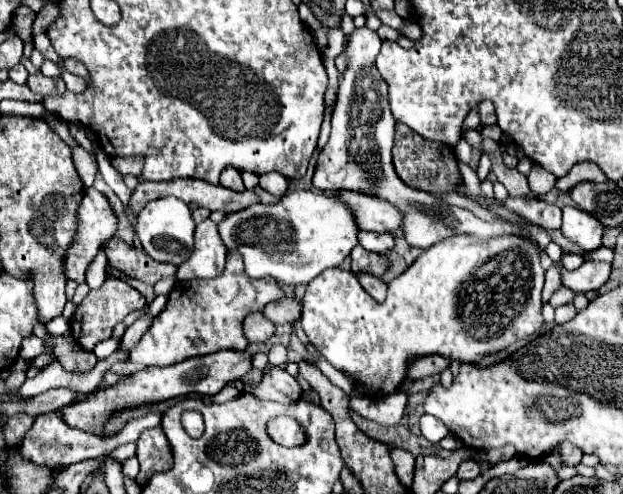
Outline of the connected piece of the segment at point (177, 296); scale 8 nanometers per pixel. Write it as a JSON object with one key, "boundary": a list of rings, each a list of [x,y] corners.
{"boundary":[[[228,252],[226,258],[226,270],[220,278],[214,280],[196,280],[196,282],[176,282],[174,290],[168,296],[168,304],[164,308],[164,312],[160,312],[152,326],[144,332],[144,336],[140,338],[140,342],[132,348],[132,362],[136,364],[144,364],[148,366],[172,366],[178,362],[184,362],[186,358],[192,356],[206,356],[218,350],[246,350],[248,348],[248,340],[242,334],[242,320],[252,314],[252,312],[260,312],[264,310],[264,306],[268,302],[276,302],[284,296],[282,288],[278,286],[278,282],[272,282],[272,278],[262,278],[262,280],[254,280],[248,278],[248,274],[244,272],[244,264],[240,254],[236,252]]]}

